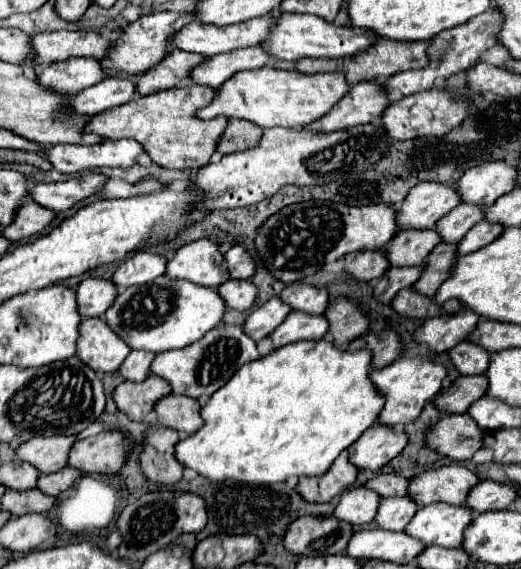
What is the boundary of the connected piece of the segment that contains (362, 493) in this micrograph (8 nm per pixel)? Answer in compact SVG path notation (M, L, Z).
M356 486L342 494L340 504L334 510L334 516L338 520L350 522L352 526L370 524L376 518L378 506L380 506L380 494L368 490L366 486Z

